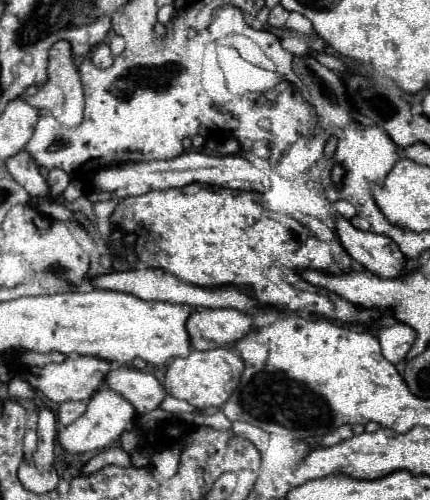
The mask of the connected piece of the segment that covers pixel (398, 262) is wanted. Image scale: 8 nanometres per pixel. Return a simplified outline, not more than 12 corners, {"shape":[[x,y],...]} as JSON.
{"shape":[[336,222],[342,246],[380,278],[398,278],[406,258],[392,238]]}

